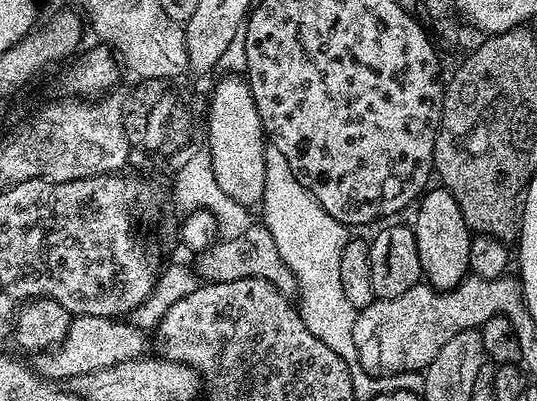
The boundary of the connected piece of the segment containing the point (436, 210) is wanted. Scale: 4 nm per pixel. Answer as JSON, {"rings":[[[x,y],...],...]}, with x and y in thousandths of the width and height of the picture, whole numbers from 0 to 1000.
{"rings":[[[823,461],[804,464],[801,474],[778,499],[777,519],[778,516],[780,529],[773,536],[769,574],[777,591],[777,631],[784,641],[788,696],[793,698],[801,713],[808,716],[812,726],[836,726],[842,716],[851,713],[858,698],[870,693],[873,683],[873,626],[881,581],[870,569],[866,541],[858,541],[858,521],[851,511],[844,481],[836,481],[831,466]]]}

